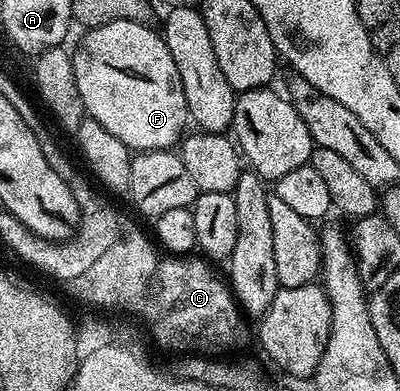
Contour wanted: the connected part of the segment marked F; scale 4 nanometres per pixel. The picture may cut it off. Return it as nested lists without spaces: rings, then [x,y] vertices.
[[[136,21],[91,27],[72,55],[76,89],[80,89],[87,116],[100,121],[112,137],[120,137],[134,153],[173,148],[188,124],[186,94],[176,61],[168,53],[165,38],[152,28]]]

